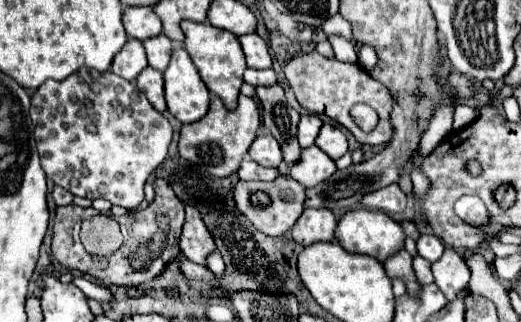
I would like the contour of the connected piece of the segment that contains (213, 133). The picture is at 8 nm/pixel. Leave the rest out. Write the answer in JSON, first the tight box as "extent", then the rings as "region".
{"extent":[178,94,260,178],"region":[[[240,94],[238,106],[234,110],[226,110],[222,100],[218,96],[214,96],[210,102],[210,112],[204,118],[182,126],[178,152],[190,164],[204,168],[210,176],[216,176],[216,178],[230,176],[230,174],[238,172],[240,162],[242,162],[244,154],[248,152],[250,144],[254,142],[258,128],[260,128],[260,112],[258,112],[258,104],[254,102],[254,98]]]}

